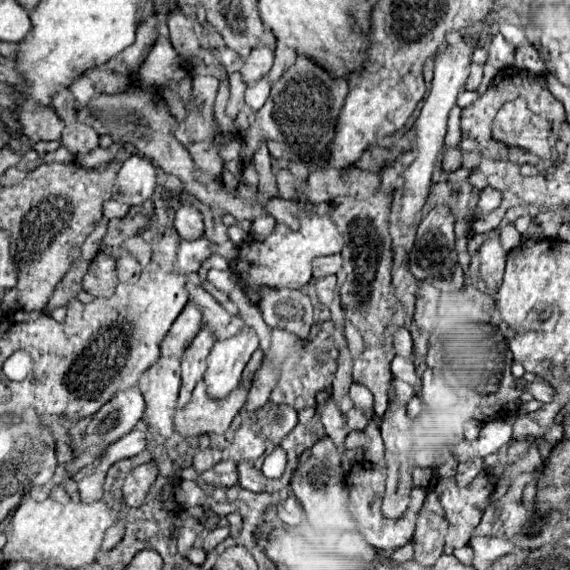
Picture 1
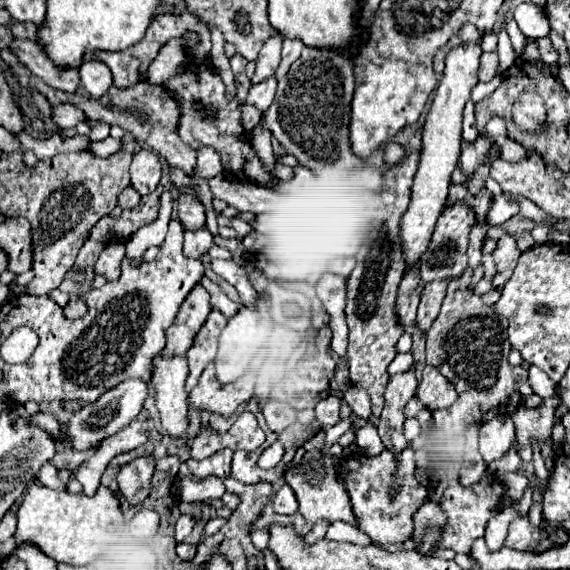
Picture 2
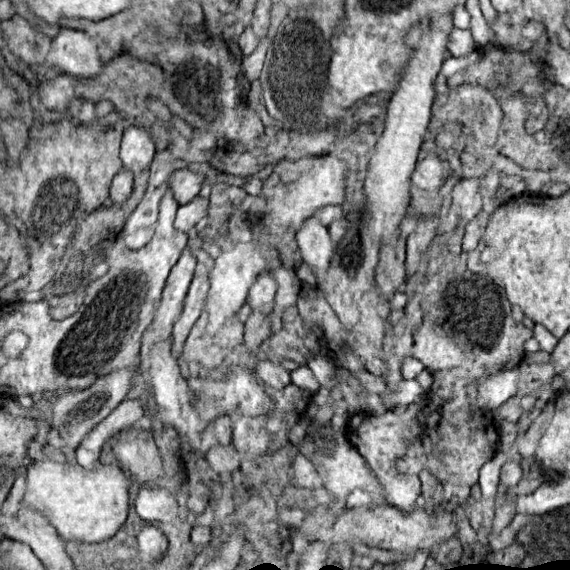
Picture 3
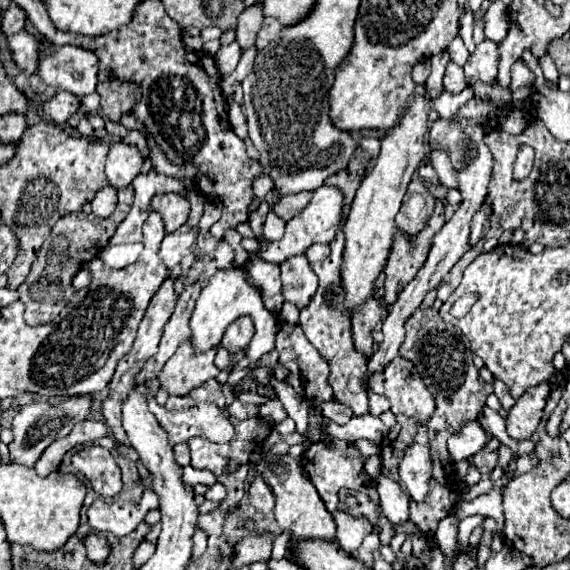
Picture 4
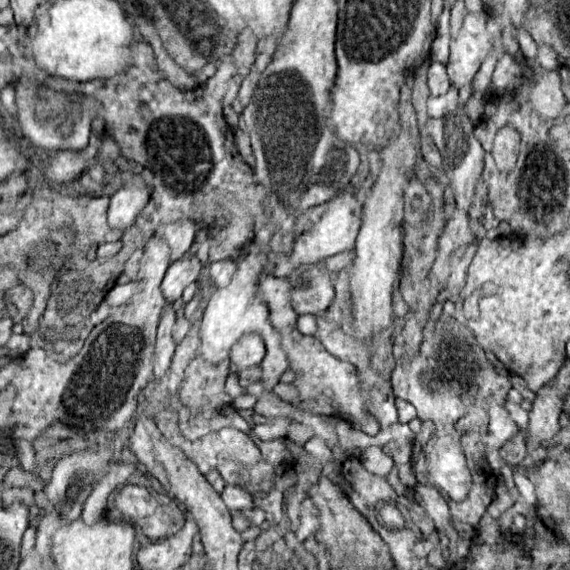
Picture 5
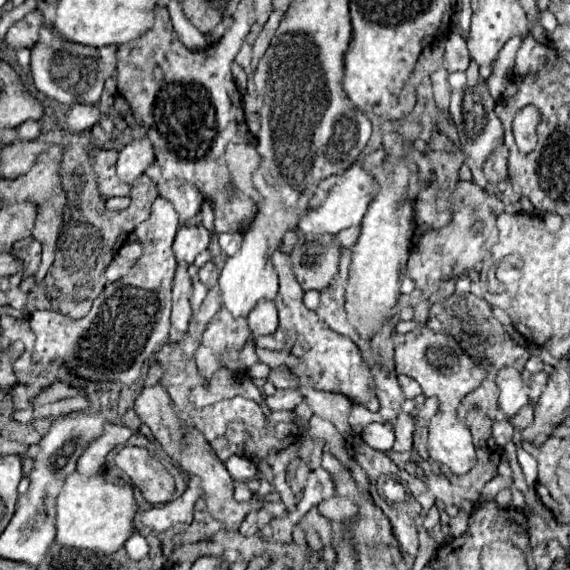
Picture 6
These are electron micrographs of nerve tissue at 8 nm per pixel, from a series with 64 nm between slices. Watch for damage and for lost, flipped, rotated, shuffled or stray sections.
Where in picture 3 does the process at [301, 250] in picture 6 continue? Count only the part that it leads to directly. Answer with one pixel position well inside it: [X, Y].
[314, 242]

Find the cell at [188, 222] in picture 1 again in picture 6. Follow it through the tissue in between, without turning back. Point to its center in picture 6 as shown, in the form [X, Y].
[188, 201]

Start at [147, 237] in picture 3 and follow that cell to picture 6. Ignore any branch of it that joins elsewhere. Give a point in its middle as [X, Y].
[132, 252]

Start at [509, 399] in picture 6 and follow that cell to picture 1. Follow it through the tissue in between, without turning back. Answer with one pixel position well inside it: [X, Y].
[496, 433]

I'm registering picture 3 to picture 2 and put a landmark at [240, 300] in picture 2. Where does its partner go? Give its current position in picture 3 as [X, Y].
[224, 260]

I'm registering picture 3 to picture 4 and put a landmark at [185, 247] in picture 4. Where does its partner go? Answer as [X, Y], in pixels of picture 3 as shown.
[198, 214]

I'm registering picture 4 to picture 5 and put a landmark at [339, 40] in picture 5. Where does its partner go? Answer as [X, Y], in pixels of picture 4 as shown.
[360, 17]

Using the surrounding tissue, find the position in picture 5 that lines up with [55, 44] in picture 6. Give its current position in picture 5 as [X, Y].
[38, 78]

